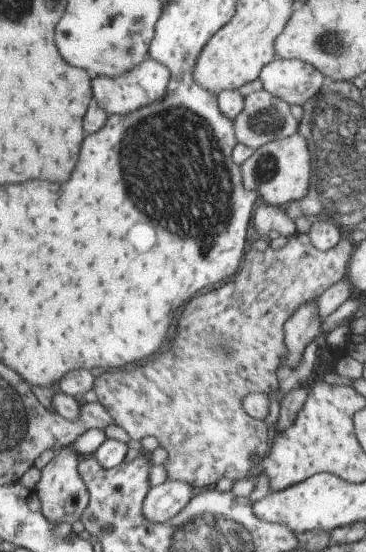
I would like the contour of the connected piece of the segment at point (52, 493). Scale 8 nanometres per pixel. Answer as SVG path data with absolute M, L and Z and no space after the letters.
M65 445L61 451L57 451L54 459L43 469L43 480L39 483L37 492L42 499L42 507L51 522L75 523L82 520L86 510L90 507L90 488L80 473L83 459L78 449L73 445Z

